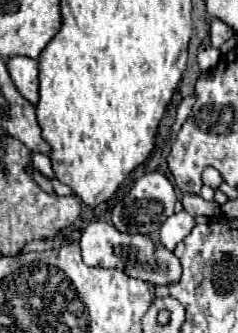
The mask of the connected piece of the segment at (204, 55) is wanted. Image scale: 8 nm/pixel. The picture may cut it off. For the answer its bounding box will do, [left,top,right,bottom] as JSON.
[197,45,221,69]

